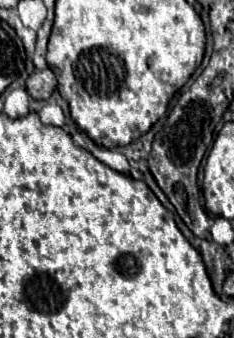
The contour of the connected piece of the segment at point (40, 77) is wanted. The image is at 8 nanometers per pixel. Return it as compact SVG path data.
M50 68L46 70L36 70L28 80L26 80L26 90L34 100L48 100L50 94L56 90L56 76Z

